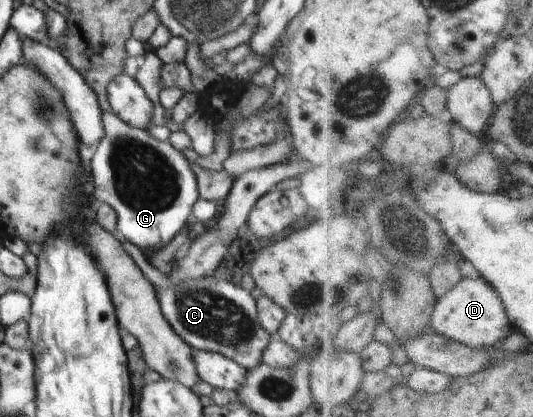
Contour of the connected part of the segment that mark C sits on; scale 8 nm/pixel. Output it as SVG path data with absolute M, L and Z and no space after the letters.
M128 240L122 241L122 247L153 284L163 315L184 342L194 349L223 354L248 371L262 365L263 352L273 336L261 325L257 300L250 291L238 288L232 282L217 280L213 275L174 285L166 276L165 270L153 267L140 248L130 244Z

